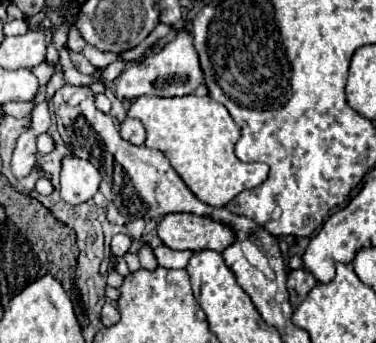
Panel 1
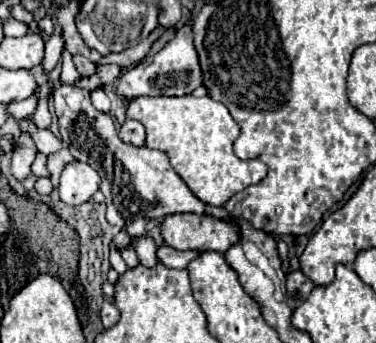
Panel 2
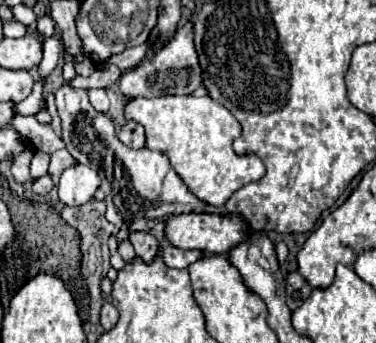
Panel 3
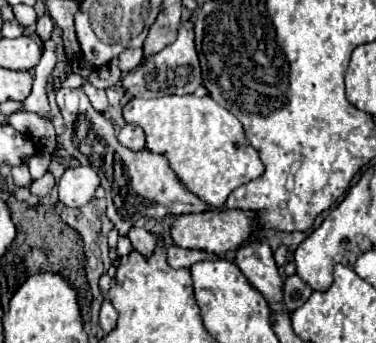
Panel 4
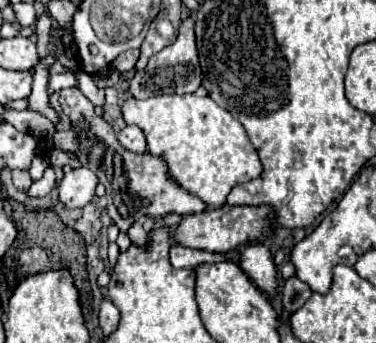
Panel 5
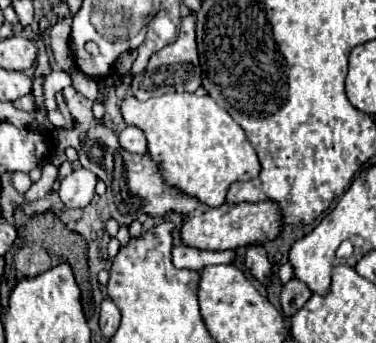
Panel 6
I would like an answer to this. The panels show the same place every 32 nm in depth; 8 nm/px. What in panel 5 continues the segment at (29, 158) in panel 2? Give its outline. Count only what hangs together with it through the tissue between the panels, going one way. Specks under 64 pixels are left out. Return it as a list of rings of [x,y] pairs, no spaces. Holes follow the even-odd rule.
[[[14,170],[14,172],[12,172],[12,180],[14,180],[14,186],[16,186],[18,190],[28,190],[30,184],[32,184],[30,174],[28,174],[26,170]]]

